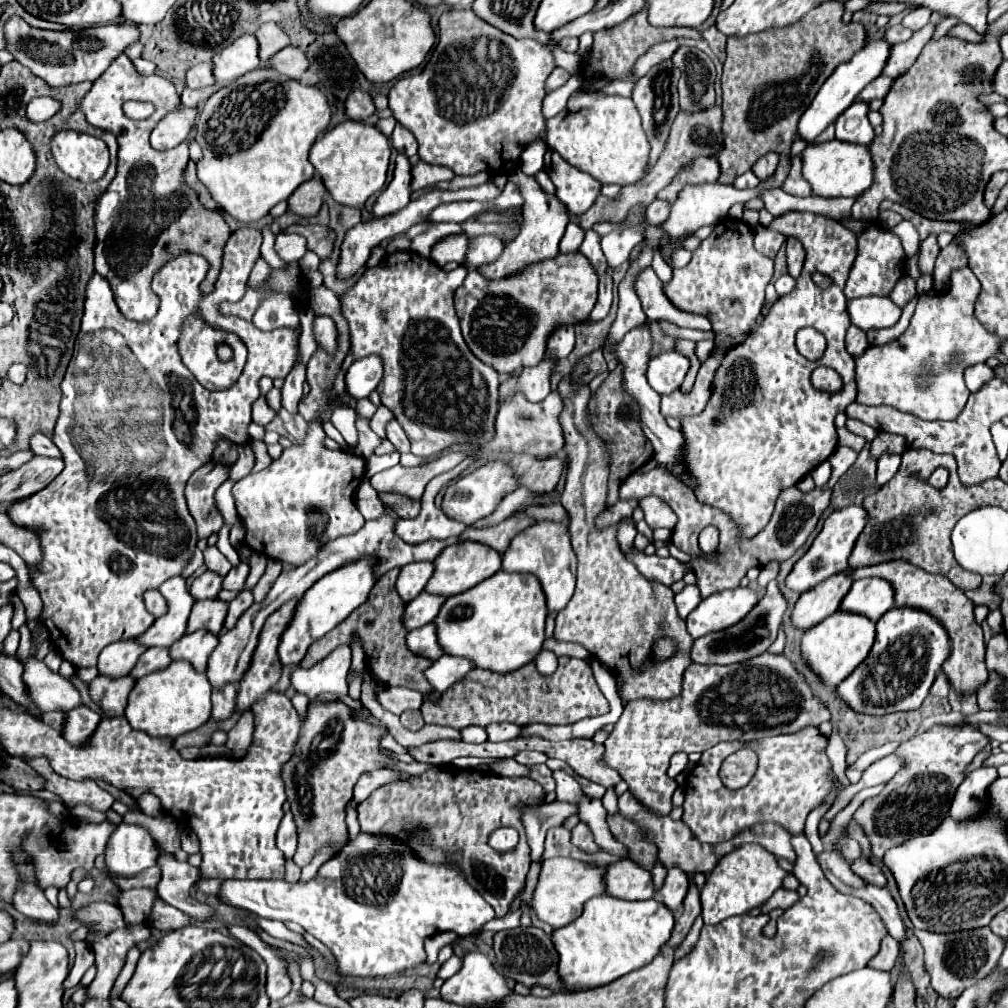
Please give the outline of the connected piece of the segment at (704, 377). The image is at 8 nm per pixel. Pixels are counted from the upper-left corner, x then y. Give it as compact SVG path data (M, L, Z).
M717 354L709 356L709 360L699 368L699 374L697 374L697 380L695 380L691 394L681 394L677 390L671 396L663 396L661 414L665 418L669 418L669 416L683 418L683 416L701 414L701 410L705 410L705 404L709 402L709 394L713 390L711 388L713 386L713 374L717 372L719 364L721 364L721 356L717 356Z

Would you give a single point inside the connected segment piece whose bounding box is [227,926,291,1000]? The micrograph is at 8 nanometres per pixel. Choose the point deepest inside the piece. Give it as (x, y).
(278, 982)

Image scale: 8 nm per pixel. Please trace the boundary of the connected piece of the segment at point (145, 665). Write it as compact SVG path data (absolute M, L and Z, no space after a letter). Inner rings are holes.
M149 648L145 650L145 654L139 658L139 662L135 664L135 668L131 670L133 678L143 678L145 674L153 672L153 670L161 670L165 666L171 664L171 656L167 648Z

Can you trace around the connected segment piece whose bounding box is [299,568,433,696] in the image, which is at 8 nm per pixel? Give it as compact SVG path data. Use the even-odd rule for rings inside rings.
M401 568L385 572L377 580L369 602L363 604L361 608L357 608L345 622L341 622L329 634L325 634L317 642L313 642L313 646L309 646L309 650L305 652L305 658L301 660L299 666L309 668L315 662L319 662L321 658L325 658L339 644L347 644L349 646L353 636L359 636L361 644L363 644L363 652L365 652L365 666L367 666L369 674L373 674L383 686L407 686L407 688L413 688L413 690L425 694L425 696L433 694L433 688L429 686L429 682L427 682L427 678L423 674L433 662L427 660L427 658L415 656L405 646L407 630L405 630L403 622L401 622L401 616L403 616L403 610L405 610L405 602L401 602L401 596L395 590L395 580L397 580L399 572L401 572Z

